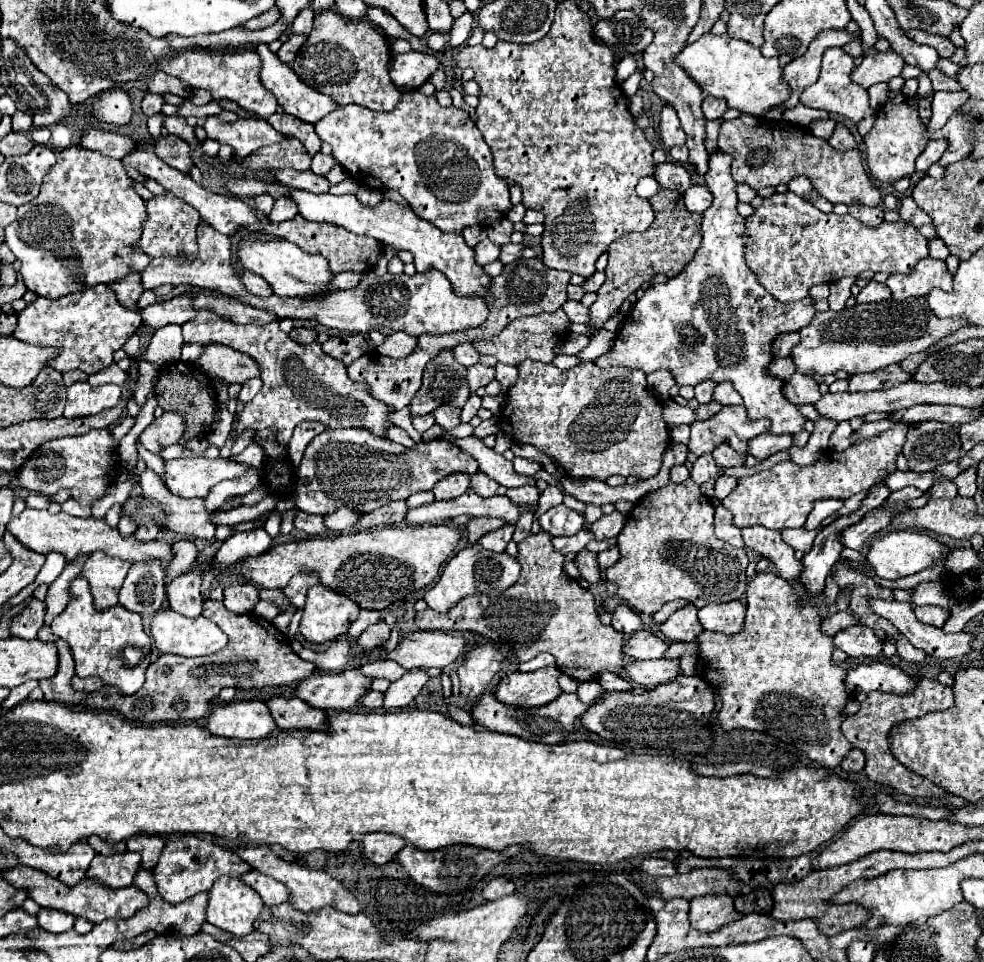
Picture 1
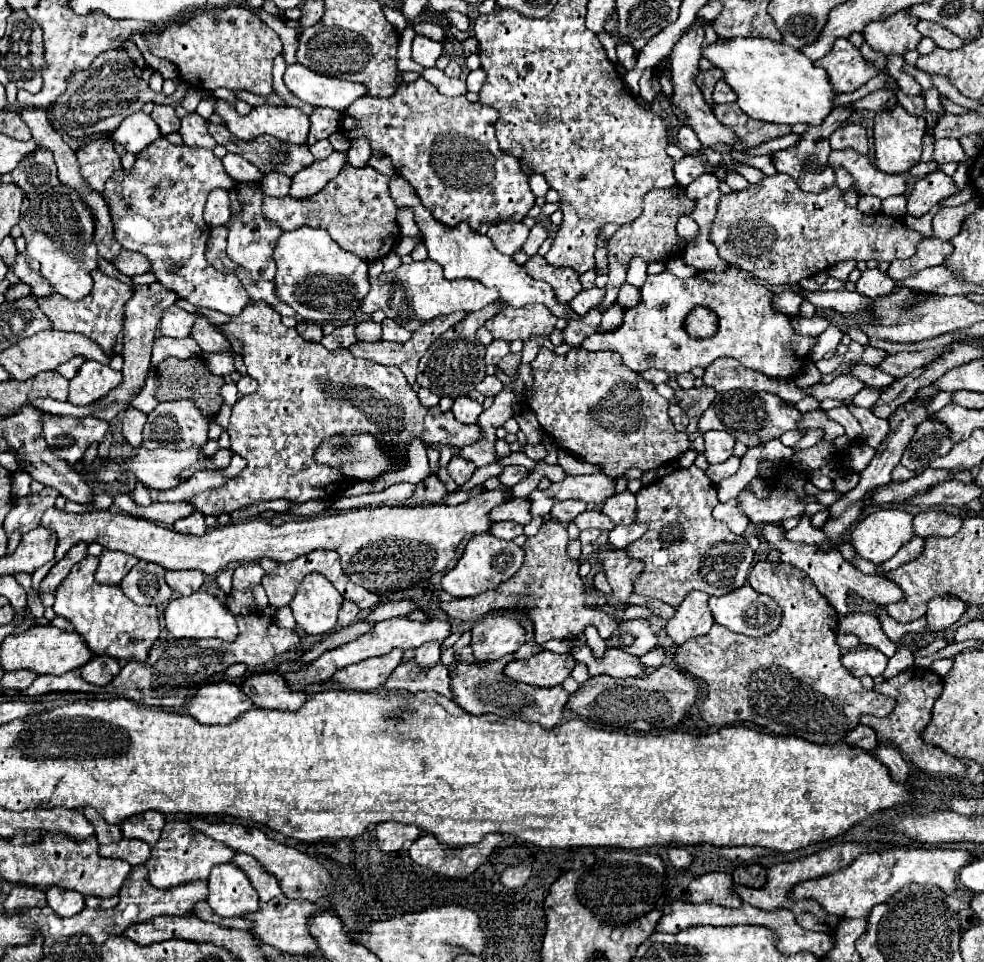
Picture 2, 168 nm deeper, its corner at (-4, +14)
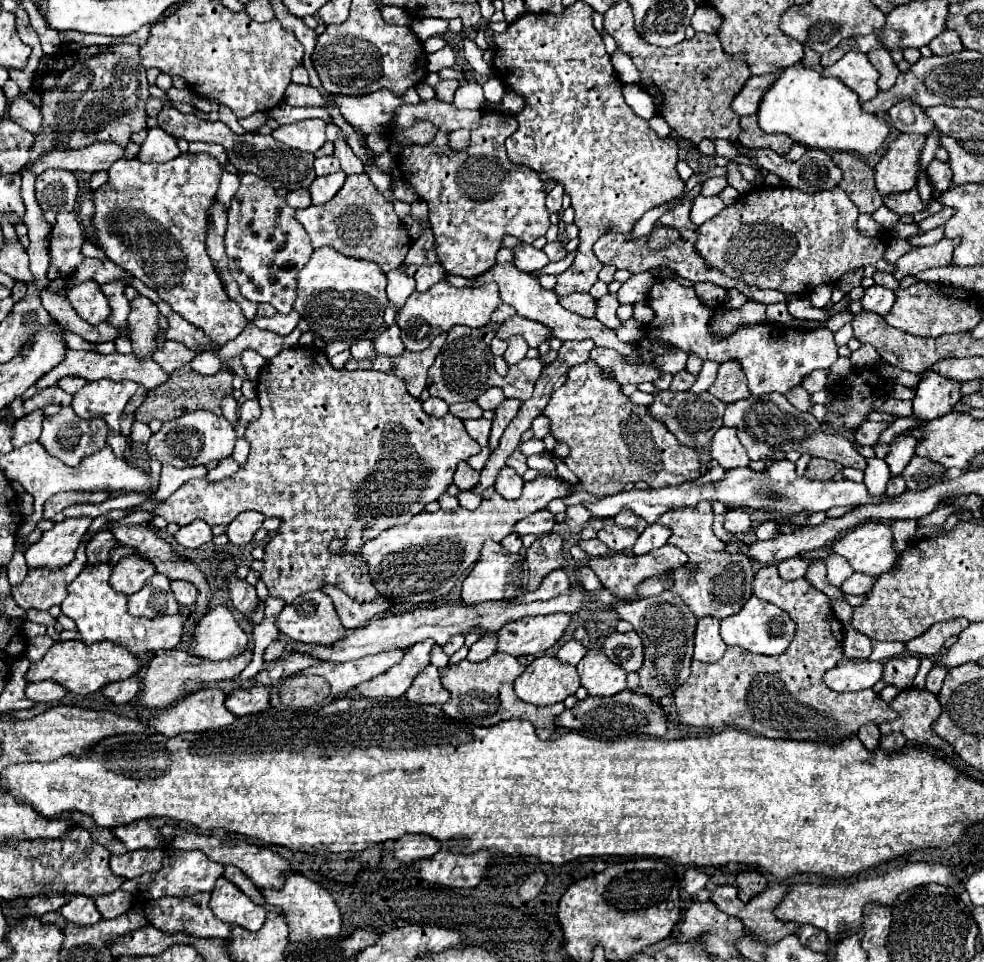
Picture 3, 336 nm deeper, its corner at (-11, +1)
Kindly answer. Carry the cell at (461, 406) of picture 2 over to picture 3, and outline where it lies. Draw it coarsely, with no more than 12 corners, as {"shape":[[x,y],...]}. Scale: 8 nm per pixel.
{"shape":[[468,419],[466,431],[480,447],[488,447],[492,421]]}

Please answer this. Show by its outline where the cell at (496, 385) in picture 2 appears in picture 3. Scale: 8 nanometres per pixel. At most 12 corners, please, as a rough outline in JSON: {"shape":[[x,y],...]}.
{"shape":[[498,387],[482,393],[476,403],[486,409],[496,409],[506,397]]}

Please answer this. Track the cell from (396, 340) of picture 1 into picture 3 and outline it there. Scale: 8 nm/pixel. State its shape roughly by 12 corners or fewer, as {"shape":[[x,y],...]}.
{"shape":[[388,327],[374,339],[376,355],[400,355],[400,329]]}

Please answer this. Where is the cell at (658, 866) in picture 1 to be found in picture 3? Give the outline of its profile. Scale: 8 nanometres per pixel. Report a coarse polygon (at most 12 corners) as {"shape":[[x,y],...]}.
{"shape":[[698,869],[684,873],[684,891],[696,895],[708,885],[708,875]]}

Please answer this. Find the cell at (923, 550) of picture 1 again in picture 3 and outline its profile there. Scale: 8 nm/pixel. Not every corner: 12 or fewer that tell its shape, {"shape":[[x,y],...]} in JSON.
{"shape":[[866,521],[834,541],[832,553],[866,575],[894,561],[892,529]]}

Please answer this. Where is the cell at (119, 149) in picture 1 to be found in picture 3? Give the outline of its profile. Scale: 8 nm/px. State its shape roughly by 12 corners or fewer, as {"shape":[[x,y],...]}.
{"shape":[[148,129],[136,157],[166,163],[180,155],[176,139],[164,129]]}

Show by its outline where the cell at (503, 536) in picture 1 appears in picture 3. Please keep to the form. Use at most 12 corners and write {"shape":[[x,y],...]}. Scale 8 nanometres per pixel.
{"shape":[[510,533],[500,541],[506,551],[518,553],[522,549],[522,537]]}

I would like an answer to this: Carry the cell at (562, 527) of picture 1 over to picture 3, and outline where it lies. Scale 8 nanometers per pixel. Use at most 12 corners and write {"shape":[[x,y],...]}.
{"shape":[[584,505],[566,509],[566,525],[584,527],[592,513]]}

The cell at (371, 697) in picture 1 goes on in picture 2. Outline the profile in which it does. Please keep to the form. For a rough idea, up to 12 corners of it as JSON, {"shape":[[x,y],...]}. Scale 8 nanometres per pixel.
{"shape":[[413,660],[397,666],[385,690],[437,692],[453,700],[449,670]]}

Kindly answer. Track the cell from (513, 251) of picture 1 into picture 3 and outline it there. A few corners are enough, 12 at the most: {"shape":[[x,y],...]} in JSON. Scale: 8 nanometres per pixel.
{"shape":[[560,241],[546,243],[544,253],[550,261],[560,261],[568,253]]}

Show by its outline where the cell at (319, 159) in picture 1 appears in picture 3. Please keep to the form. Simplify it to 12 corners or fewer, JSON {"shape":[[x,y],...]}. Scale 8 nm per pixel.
{"shape":[[334,155],[314,161],[318,177],[330,175],[340,169]]}

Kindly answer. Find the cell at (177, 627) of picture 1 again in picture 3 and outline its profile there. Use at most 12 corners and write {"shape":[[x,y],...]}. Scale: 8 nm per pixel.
{"shape":[[218,605],[194,625],[194,653],[238,657],[248,635]]}

